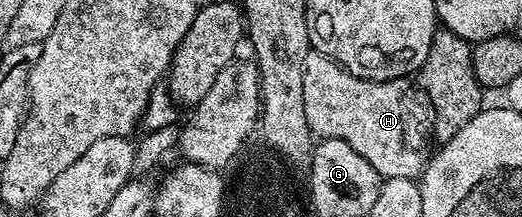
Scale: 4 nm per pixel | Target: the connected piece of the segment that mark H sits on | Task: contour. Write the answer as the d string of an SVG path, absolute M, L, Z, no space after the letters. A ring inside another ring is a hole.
M311 51L304 61L303 113L307 113L307 125L314 136L321 139L347 141L385 179L416 180L424 172L431 158L431 136L433 133L433 106L425 92L409 84L408 78L375 81L360 79L345 70L329 56Z

